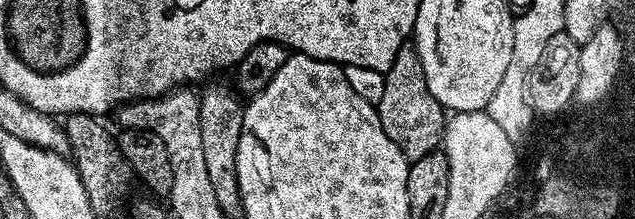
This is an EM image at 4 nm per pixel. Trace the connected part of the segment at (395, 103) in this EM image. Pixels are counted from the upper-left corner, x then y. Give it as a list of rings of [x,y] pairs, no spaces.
[[[413,45],[402,47],[400,53],[396,53],[396,61],[392,61],[392,65],[384,74],[384,97],[380,97],[376,104],[380,125],[384,125],[384,133],[392,137],[392,141],[400,149],[400,153],[404,153],[407,161],[439,150],[444,143],[448,115],[440,101],[436,101],[436,97],[432,97],[428,89],[418,50]]]

